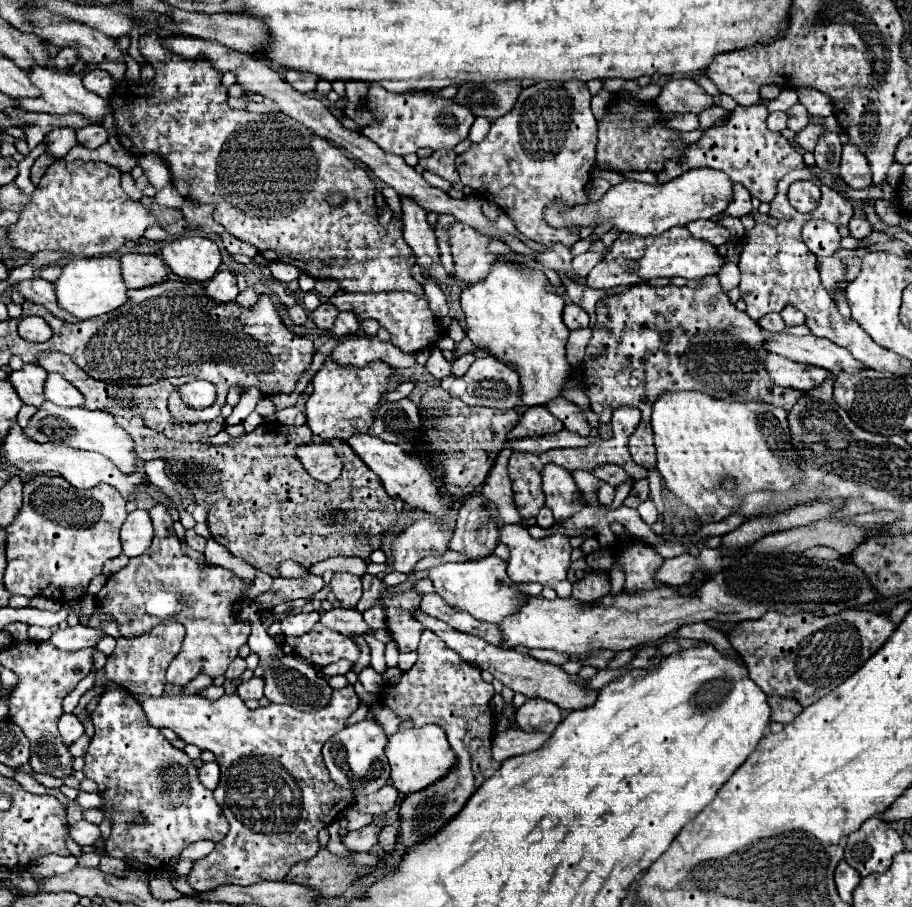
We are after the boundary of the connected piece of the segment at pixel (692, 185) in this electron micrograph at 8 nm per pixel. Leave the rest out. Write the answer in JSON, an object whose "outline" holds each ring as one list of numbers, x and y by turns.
{"outline":[[700,167,682,173,680,177,664,185,622,181,616,187,612,187,602,199,574,207,568,207,562,201,552,201,544,209,544,221,554,229,570,229,570,227,582,229,610,223,612,231,646,237,646,235,660,235,676,225,686,225,686,221,710,219,726,209,730,197,732,197,732,181,720,171]]}

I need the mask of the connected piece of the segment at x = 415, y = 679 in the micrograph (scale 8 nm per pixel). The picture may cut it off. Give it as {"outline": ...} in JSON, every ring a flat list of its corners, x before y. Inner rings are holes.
{"outline":[[432,631,422,633,416,653,418,661,410,671,402,675,402,681,392,689,384,689,384,705,388,705,402,719,412,719,414,727,423,727,428,723,442,725,446,729,450,747,456,749,458,761,456,767,448,771,442,779,432,783,428,789,406,795,400,803,400,847,394,853,384,853,382,859,384,867,390,871,400,867,410,847,428,841,446,823,450,823,462,811,470,795,498,769,498,763,494,763,490,757,490,743,494,737,494,711,490,707,490,701,494,697,494,687,482,681,480,671,472,669,472,665,462,661,460,655,448,649]]}

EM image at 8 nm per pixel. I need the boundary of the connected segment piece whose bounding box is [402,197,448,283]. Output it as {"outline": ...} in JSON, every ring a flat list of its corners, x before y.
{"outline":[[402,197,402,223,404,223,404,241,412,247,416,261,420,267,428,267,430,277,434,281,446,281,448,273,444,271,444,267,440,265,440,251,436,245,436,237,432,227,426,221,426,211,416,205,412,199]]}

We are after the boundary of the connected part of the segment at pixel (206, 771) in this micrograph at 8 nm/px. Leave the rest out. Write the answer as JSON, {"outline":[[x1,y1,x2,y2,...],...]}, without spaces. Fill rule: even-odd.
{"outline":[[204,763,202,769,200,769,200,781,204,787,208,787,210,791,216,789,218,785,218,779,220,779,220,769,216,763]]}

